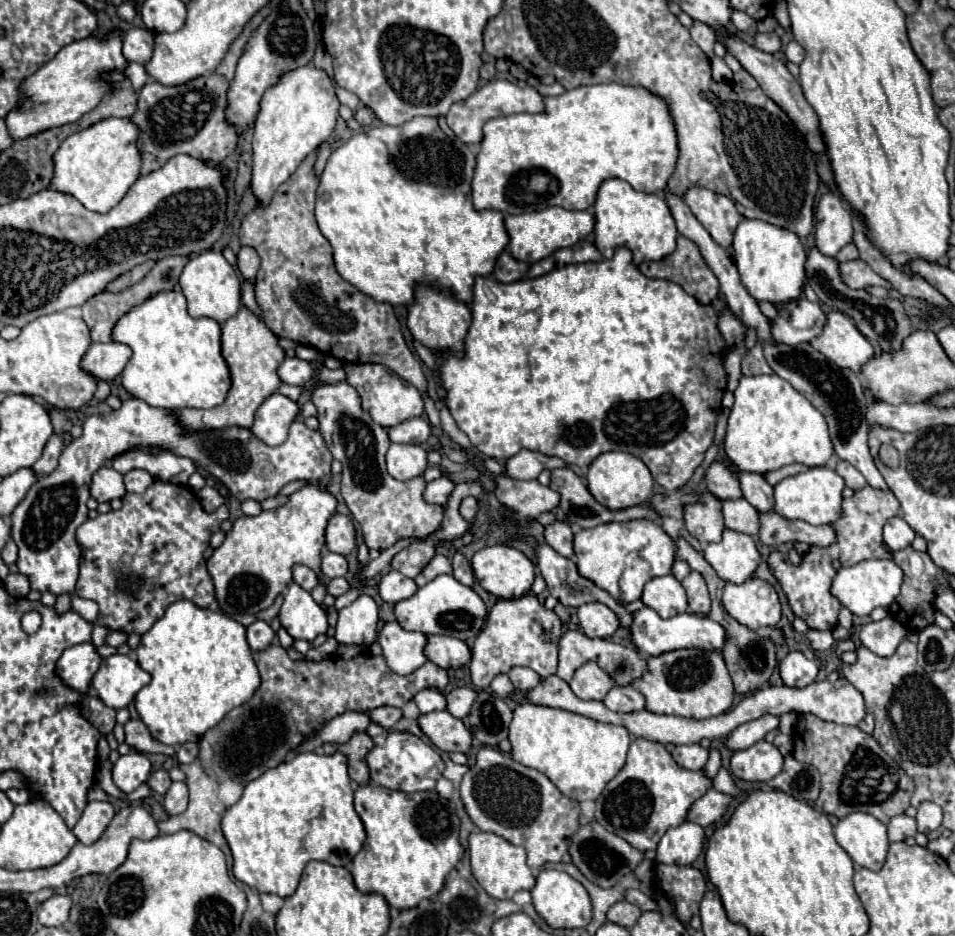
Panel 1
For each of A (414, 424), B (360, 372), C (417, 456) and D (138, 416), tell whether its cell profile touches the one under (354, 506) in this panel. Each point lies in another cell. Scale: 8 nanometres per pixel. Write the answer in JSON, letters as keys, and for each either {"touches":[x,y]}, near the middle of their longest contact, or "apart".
{"A":{"touches":[388,436]},"B":{"touches":[362,406]},"C":{"touches":[392,475]},"D":{"touches":[325,443]}}

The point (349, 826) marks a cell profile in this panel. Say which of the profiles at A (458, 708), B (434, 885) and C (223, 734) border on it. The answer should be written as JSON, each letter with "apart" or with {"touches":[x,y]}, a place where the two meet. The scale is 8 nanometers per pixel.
{"A":"apart","B":{"touches":[363,826]},"C":{"touches":[273,767]}}

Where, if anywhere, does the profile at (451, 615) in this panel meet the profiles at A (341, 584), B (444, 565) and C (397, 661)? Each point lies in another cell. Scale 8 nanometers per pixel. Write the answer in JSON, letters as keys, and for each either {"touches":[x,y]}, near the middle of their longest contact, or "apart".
{"A":"apart","B":{"touches":[436,577]},"C":{"touches":[410,630]}}

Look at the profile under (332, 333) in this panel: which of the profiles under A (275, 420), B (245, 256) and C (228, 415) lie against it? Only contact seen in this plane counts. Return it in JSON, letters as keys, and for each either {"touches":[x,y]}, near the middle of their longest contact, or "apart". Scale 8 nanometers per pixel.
{"A":"apart","B":{"touches":[258,257]},"C":{"touches":[270,328]}}

